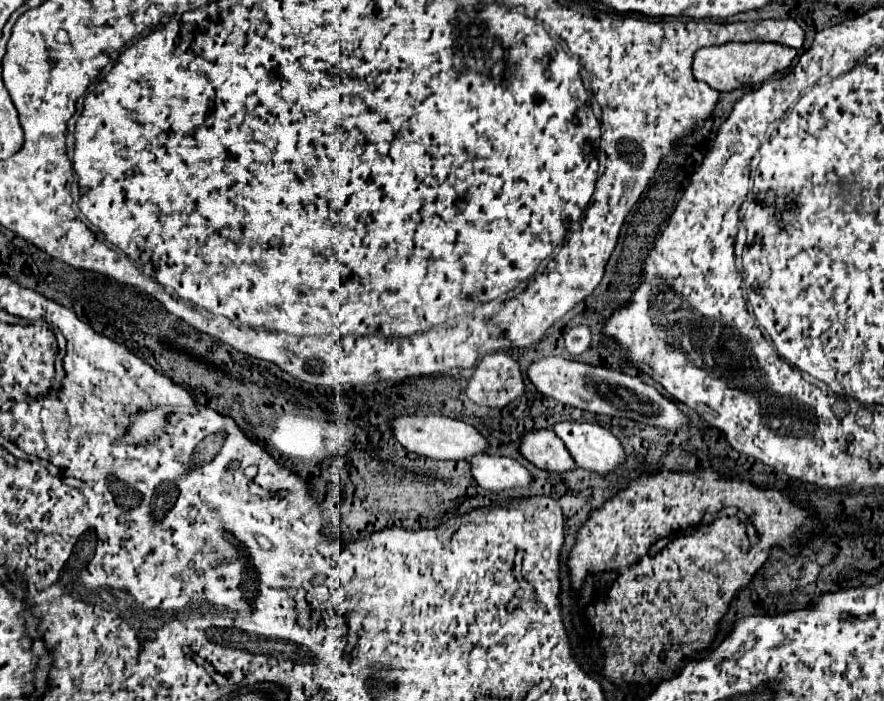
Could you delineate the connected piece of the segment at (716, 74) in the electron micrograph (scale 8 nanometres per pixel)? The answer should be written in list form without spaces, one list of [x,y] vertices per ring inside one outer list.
[[[753,42],[753,44],[721,44],[711,48],[699,48],[693,56],[693,78],[709,84],[717,92],[735,90],[749,84],[761,84],[773,74],[785,70],[795,58],[797,50],[781,44]]]

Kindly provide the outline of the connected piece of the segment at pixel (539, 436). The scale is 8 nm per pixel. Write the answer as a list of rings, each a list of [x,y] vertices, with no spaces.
[[[549,428],[525,432],[519,440],[519,452],[525,460],[547,472],[567,472],[575,468],[565,444]]]

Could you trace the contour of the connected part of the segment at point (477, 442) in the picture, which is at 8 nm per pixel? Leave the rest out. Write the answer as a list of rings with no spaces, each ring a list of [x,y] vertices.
[[[401,414],[389,420],[389,428],[393,438],[409,452],[427,456],[427,458],[439,458],[439,460],[469,460],[473,454],[485,452],[487,440],[469,424],[439,416],[439,414],[429,414],[429,416],[419,416],[419,414]]]

